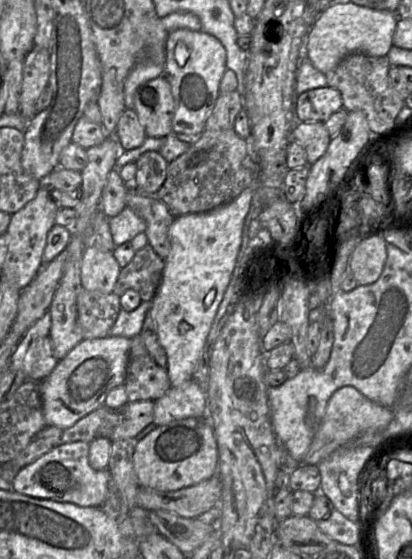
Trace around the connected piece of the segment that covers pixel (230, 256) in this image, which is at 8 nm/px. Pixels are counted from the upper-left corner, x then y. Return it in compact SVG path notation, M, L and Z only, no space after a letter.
M255 186L210 211L175 216L169 227L170 250L160 285L151 300L151 315L159 343L167 356L171 387L192 380L201 352L230 283L242 244L243 226Z

